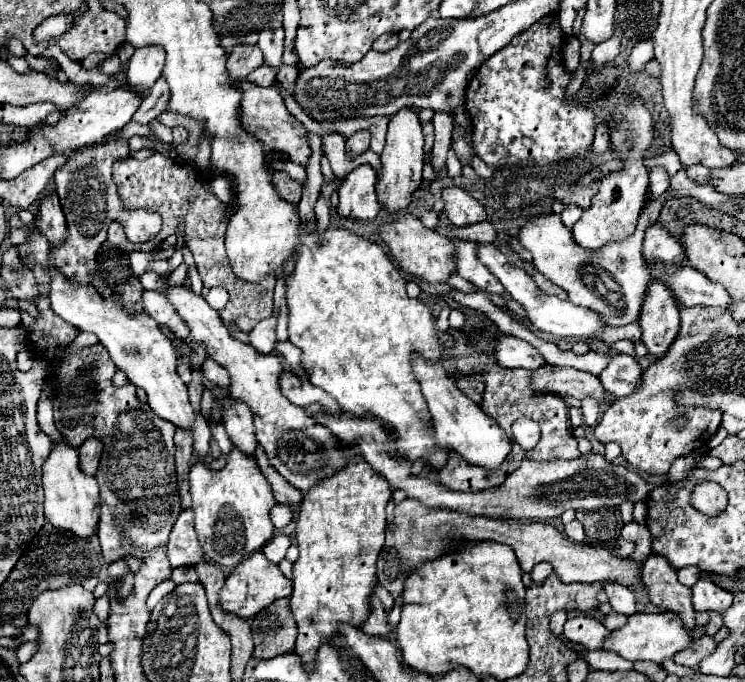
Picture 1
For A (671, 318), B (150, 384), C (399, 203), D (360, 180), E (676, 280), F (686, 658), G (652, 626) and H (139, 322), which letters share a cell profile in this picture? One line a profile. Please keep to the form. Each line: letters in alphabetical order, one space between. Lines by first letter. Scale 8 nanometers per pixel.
A
B H
C
D
E
F
G

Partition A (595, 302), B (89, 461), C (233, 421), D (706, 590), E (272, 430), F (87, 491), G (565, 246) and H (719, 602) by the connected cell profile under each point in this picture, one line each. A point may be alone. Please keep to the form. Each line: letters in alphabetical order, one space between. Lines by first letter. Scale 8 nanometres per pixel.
A G
B
C
D H
E
F

